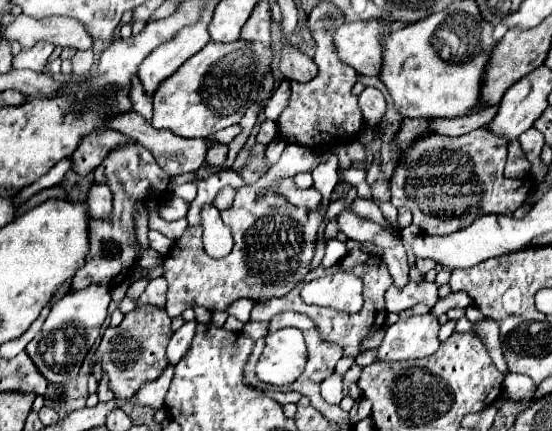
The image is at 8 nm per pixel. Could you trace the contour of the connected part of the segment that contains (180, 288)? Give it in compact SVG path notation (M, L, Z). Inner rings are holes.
M254 185L238 189L234 205L222 211L222 221L234 233L234 249L224 259L212 259L202 247L202 227L188 227L184 235L174 243L170 253L164 257L164 277L156 277L148 283L146 291L136 301L136 307L154 305L164 309L166 281L168 281L168 315L178 317L190 305L206 307L208 311L222 311L236 299L252 299L264 303L272 297L286 295L296 283L308 273L308 265L316 249L316 231L322 223L322 211L326 201L320 203L318 211L308 211L288 203L276 193L264 197L254 195ZM256 235L270 235L266 243L258 243ZM256 239L256 241L254 241ZM246 247L246 249L244 249ZM244 257L250 265L250 273L244 275Z

